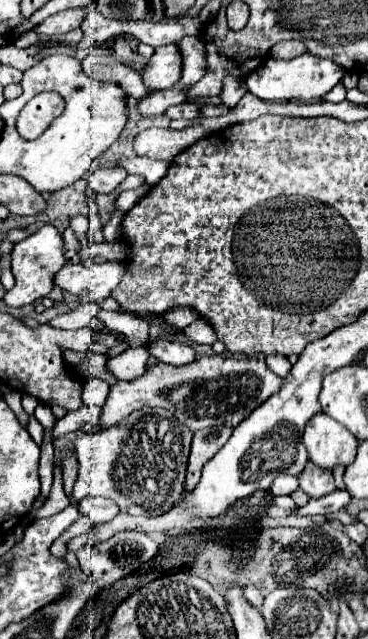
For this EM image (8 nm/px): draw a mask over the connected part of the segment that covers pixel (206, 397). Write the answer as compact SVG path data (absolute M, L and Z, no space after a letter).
M219 354L197 358L187 366L167 366L155 364L141 378L123 382L119 380L103 406L101 424L113 426L127 418L133 410L141 410L143 406L165 408L179 422L183 422L189 430L201 430L209 426L229 426L235 428L247 414L251 414L257 406L261 406L271 394L279 392L281 378L269 370L265 360L255 358L223 358Z

